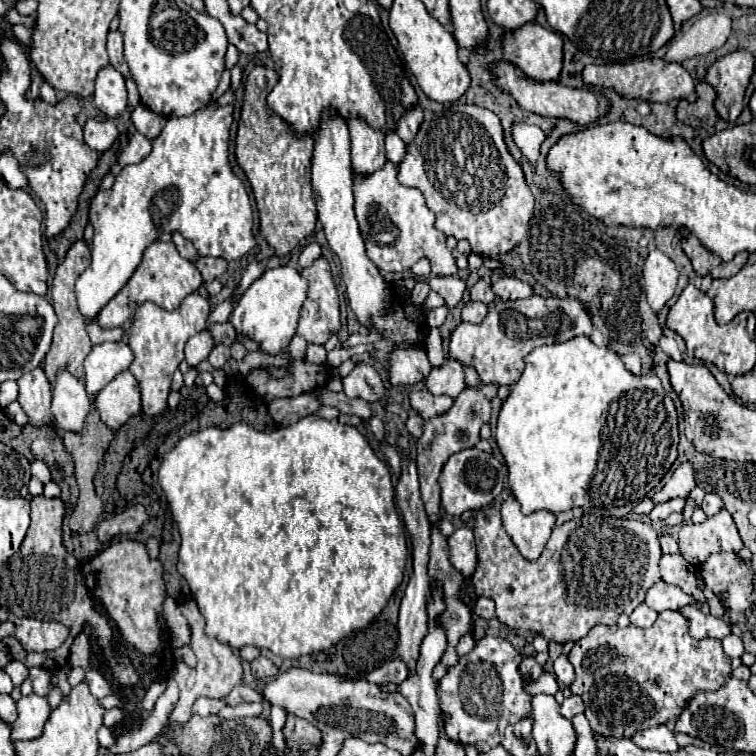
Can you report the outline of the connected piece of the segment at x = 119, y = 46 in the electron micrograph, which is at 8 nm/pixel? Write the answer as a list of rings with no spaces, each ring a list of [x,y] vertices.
[[[119,30],[109,32],[107,36],[107,52],[109,52],[109,62],[115,70],[119,70],[125,78],[129,78],[129,66],[123,56],[123,34]]]

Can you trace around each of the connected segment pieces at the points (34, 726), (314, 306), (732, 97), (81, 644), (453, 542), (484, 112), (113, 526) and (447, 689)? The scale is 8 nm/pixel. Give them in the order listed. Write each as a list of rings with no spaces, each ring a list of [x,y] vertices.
[[[29,694],[17,700],[17,720],[11,724],[13,740],[33,740],[41,736],[43,724],[47,722],[51,706],[45,696]]]
[[[319,258],[313,262],[313,266],[303,268],[301,274],[309,280],[309,290],[301,308],[297,334],[301,334],[307,342],[325,344],[329,334],[341,326],[339,298],[329,262]]]
[[[735,50],[723,58],[717,58],[705,80],[717,90],[715,110],[719,118],[735,122],[743,110],[743,96],[747,84],[755,72],[755,56],[749,50]]]
[[[81,632],[77,638],[75,638],[75,642],[73,642],[73,646],[71,646],[71,656],[69,656],[69,662],[73,664],[73,666],[81,666],[81,668],[87,668],[87,664],[89,664],[89,652],[91,652],[91,644],[89,644],[89,638],[87,638],[87,634],[85,632]]]
[[[461,526],[453,532],[453,536],[447,542],[449,542],[451,564],[463,576],[469,578],[477,566],[477,546],[475,546],[475,538],[473,538],[473,530],[467,526]]]
[[[463,102],[445,106],[439,116],[421,124],[397,170],[403,186],[423,192],[429,210],[437,216],[437,230],[457,240],[469,240],[475,254],[505,254],[529,230],[533,192],[525,182],[521,164],[505,146],[499,118],[487,108]]]
[[[133,506],[121,514],[115,514],[113,518],[103,520],[97,526],[97,536],[103,543],[108,542],[118,534],[129,534],[137,532],[147,520],[147,512],[143,506]]]
[[[483,636],[475,648],[461,656],[455,666],[437,684],[439,706],[445,714],[445,736],[453,742],[475,746],[479,754],[503,742],[507,726],[531,716],[531,694],[525,690],[525,680],[519,672],[521,656],[503,638]]]

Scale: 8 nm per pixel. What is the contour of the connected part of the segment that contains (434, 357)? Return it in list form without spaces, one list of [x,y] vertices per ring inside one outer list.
[[[431,328],[429,334],[427,334],[427,340],[425,340],[425,350],[427,350],[427,356],[429,356],[429,362],[431,366],[441,366],[445,362],[445,356],[443,356],[443,344],[441,344],[441,332],[439,328]]]

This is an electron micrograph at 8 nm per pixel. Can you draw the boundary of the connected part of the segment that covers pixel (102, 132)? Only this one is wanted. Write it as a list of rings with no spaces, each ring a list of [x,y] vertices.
[[[89,118],[83,128],[85,144],[91,146],[93,150],[97,150],[99,154],[105,152],[115,142],[117,136],[119,136],[119,132],[117,132],[117,126],[111,118],[105,118],[105,120]]]

